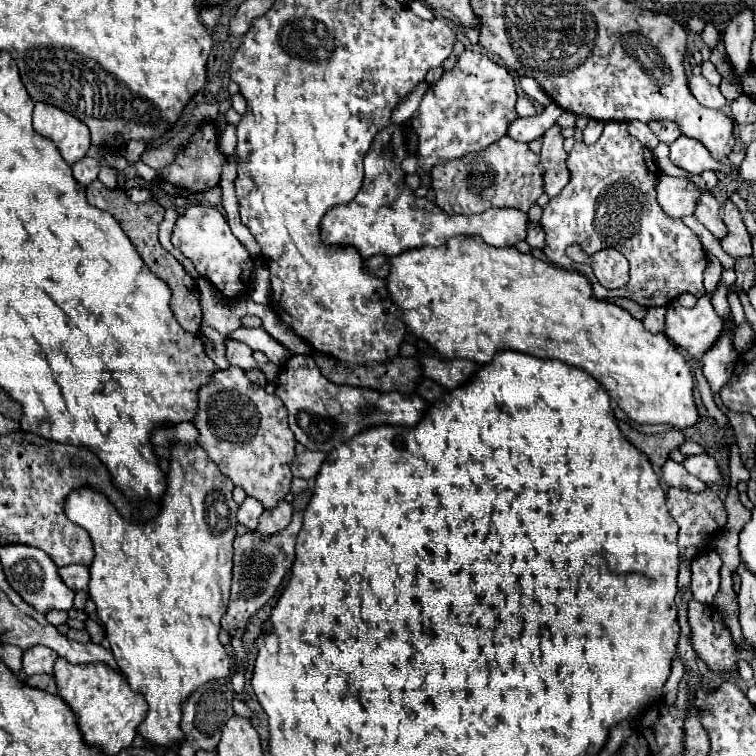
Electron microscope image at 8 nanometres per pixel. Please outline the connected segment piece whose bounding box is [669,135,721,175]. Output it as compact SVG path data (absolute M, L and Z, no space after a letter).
M681 135L669 147L671 147L671 161L677 167L685 169L687 173L695 173L697 175L697 173L703 173L707 169L717 171L721 167L721 163L711 157L707 147L701 145L699 141L695 141L695 139L691 139L691 137Z

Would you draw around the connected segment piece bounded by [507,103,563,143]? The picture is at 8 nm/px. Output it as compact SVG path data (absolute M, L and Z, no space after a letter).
M551 103L541 115L533 115L533 117L525 117L525 119L515 119L511 123L511 129L507 131L507 135L511 135L515 141L523 141L523 143L531 143L533 139L543 137L543 133L557 121L557 117L563 113L563 109L559 109L559 105Z

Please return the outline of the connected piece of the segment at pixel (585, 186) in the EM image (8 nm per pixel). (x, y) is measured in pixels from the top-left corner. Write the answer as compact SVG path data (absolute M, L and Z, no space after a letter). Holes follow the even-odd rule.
M609 121L605 123L605 129L599 137L597 143L587 145L583 141L577 141L567 157L567 167L571 171L571 179L567 183L567 187L549 201L549 205L543 209L543 217L541 217L541 227L545 229L547 235L547 245L543 249L543 253L549 257L551 263L563 267L563 269L571 269L571 271L579 271L581 275L585 275L593 287L593 295L597 299L613 299L613 297L627 297L633 299L635 303L643 305L643 307L653 307L653 305L667 305L671 303L677 295L681 293L691 293L695 297L703 297L705 289L703 289L703 271L707 267L707 255L703 251L703 245L699 241L699 237L681 223L681 219L671 219L663 213L663 209L659 207L657 199L655 199L655 185L657 185L657 175L659 169L655 165L653 153L641 145L635 137L629 135L627 131L627 123L619 123L619 121ZM569 245L579 245L587 255L595 255L601 249L613 247L617 251L621 251L631 267L631 279L625 287L621 289L605 289L597 277L593 275L593 269L589 265L577 265L575 261L571 261L565 253L565 249Z

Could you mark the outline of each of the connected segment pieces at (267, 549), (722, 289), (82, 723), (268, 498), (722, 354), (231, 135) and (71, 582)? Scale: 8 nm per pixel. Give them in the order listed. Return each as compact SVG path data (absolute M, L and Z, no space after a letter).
M295 511L291 523L271 537L259 537L257 533L249 531L243 537L235 537L235 557L233 557L233 583L231 583L231 597L227 603L227 611L221 617L221 627L233 635L241 637L245 631L245 623L251 615L255 615L279 589L285 573L291 569L295 559L295 539L303 525L303 513Z
M719 281L719 283L717 283L717 291L715 291L715 295L713 295L713 307L715 307L715 311L721 313L721 319L725 319L725 321L727 321L727 317L731 315L729 303L727 303L727 295L729 295L729 287Z
M57 659L53 671L59 697L75 709L75 717L79 721L79 731L83 741L91 747L99 747L107 755L115 755L127 747L131 747L137 727L147 715L147 703L139 697L123 679L123 675L111 669L105 663L87 663L73 665L69 661Z
M229 367L229 371L217 371L217 373L215 373L215 381L213 381L213 377L211 377L211 381L199 389L199 399L197 399L197 401L199 401L199 407L197 407L197 415L195 415L195 419L193 419L193 425L195 425L197 431L199 431L199 439L197 439L199 445L201 445L201 447L209 453L209 457L217 463L217 467L221 469L221 473L223 473L225 477L229 477L237 487L241 487L249 497L255 497L265 509L277 507L277 503L279 503L281 499L285 499L285 495L289 493L289 485L291 485L291 479L293 479L289 467L291 467L291 457L295 457L295 437L293 437L293 433L291 433L289 425L287 425L287 409L285 409L283 401L279 401L275 395L267 395L263 387L251 383L251 381L245 377L245 371L239 369L239 367Z
M725 331L723 337L719 337L719 341L709 349L709 353L703 355L701 361L703 361L703 375L711 391L719 393L731 379L735 361L737 361L737 353L735 353L731 335Z
M227 125L227 127L225 127L225 131L221 133L221 139L219 139L219 149L221 149L225 155L233 155L235 145L237 145L235 125Z
M67 565L67 567L61 567L59 575L65 581L65 585L71 587L73 591L87 589L87 585L89 585L89 569L85 565Z

